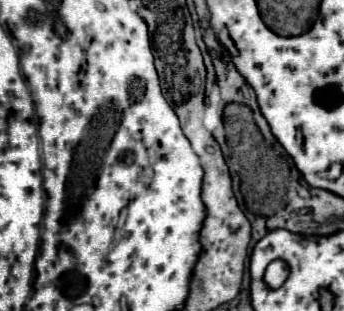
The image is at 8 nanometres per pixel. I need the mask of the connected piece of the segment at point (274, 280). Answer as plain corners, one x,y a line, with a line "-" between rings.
275,259
275,261
269,263
269,267
267,267
267,271
265,271
265,281
267,281
267,285
271,285
273,289
277,289
279,285
285,283
287,275
289,275
287,263
281,261
281,259

